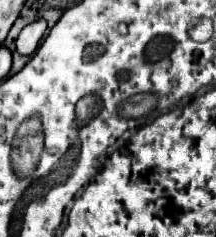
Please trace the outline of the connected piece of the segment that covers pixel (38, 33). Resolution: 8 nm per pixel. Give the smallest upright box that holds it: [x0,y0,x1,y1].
[17,20,47,56]

